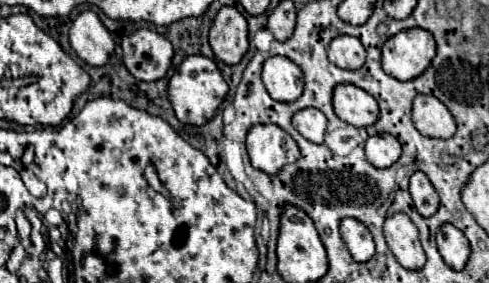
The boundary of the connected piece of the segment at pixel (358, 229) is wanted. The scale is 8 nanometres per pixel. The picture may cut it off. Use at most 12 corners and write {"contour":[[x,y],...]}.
{"contour":[[353,217],[341,221],[341,237],[355,261],[373,257],[369,229]]}

